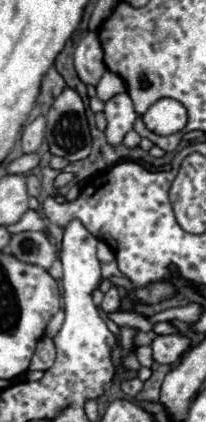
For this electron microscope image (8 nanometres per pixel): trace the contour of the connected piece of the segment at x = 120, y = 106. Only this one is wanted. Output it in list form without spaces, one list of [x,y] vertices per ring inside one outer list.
[[[127,92],[113,96],[109,102],[105,102],[105,118],[107,118],[107,142],[111,146],[119,146],[123,142],[123,136],[133,128],[135,122],[135,110],[131,104],[131,98]]]

